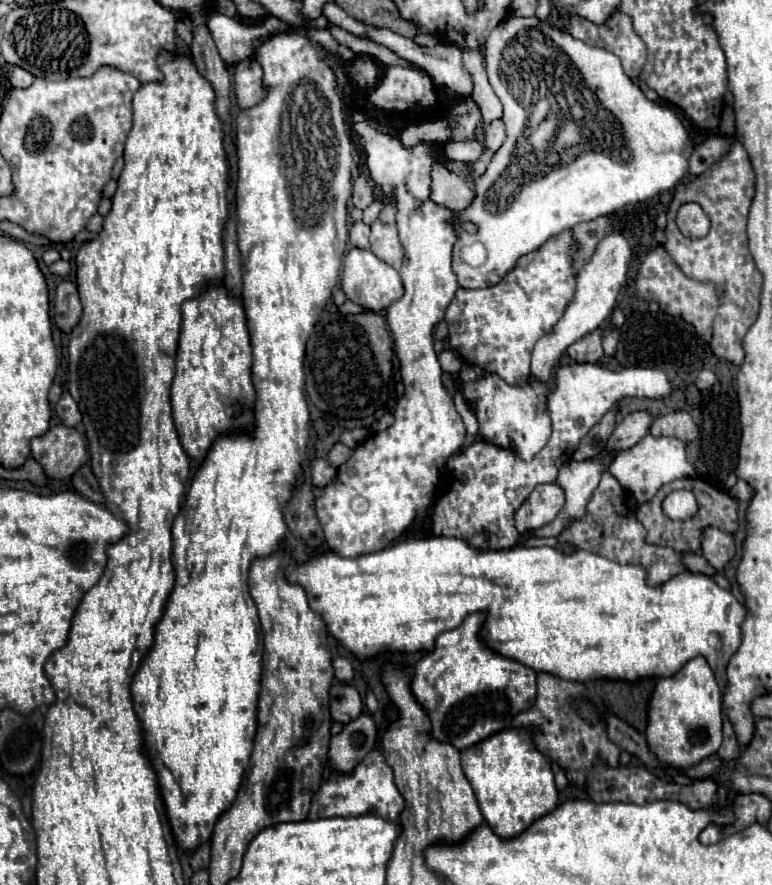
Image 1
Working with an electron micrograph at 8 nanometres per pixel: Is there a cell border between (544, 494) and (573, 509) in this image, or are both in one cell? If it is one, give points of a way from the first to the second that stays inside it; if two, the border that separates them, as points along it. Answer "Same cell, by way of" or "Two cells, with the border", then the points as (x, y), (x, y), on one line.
Two cells, with the border (530, 535), (533, 531), (538, 531), (541, 527), (545, 527), (545, 525), (553, 521), (559, 514), (561, 507), (565, 504), (563, 490), (556, 482)

